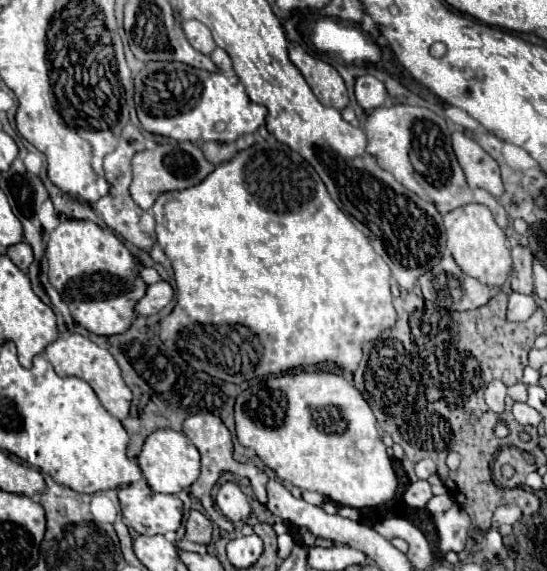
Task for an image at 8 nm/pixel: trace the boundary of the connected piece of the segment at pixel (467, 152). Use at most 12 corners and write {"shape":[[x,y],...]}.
{"shape":[[466,133],[452,149],[470,187],[504,193],[498,163]]}

